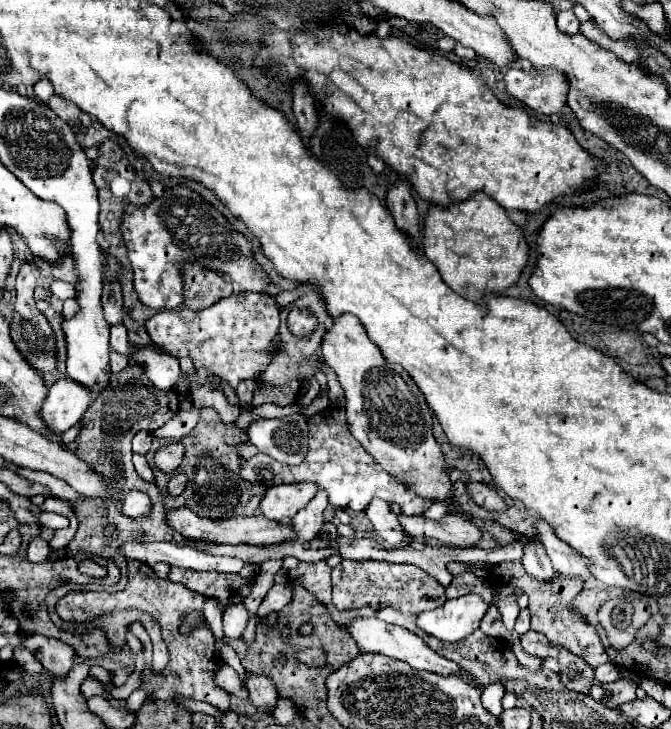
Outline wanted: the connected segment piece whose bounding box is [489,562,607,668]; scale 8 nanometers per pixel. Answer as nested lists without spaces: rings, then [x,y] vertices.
[[[505,562],[505,564],[493,566],[493,570],[489,572],[489,582],[517,586],[519,590],[523,590],[529,596],[531,628],[535,632],[545,634],[553,644],[559,644],[559,646],[571,650],[573,654],[581,656],[593,668],[607,662],[605,648],[603,648],[601,638],[597,636],[595,628],[591,624],[585,624],[585,620],[581,620],[581,616],[573,616],[573,600],[581,594],[583,584],[577,584],[577,580],[565,580],[563,576],[555,576],[549,584],[537,584],[537,580],[533,580],[525,572],[521,562]]]

